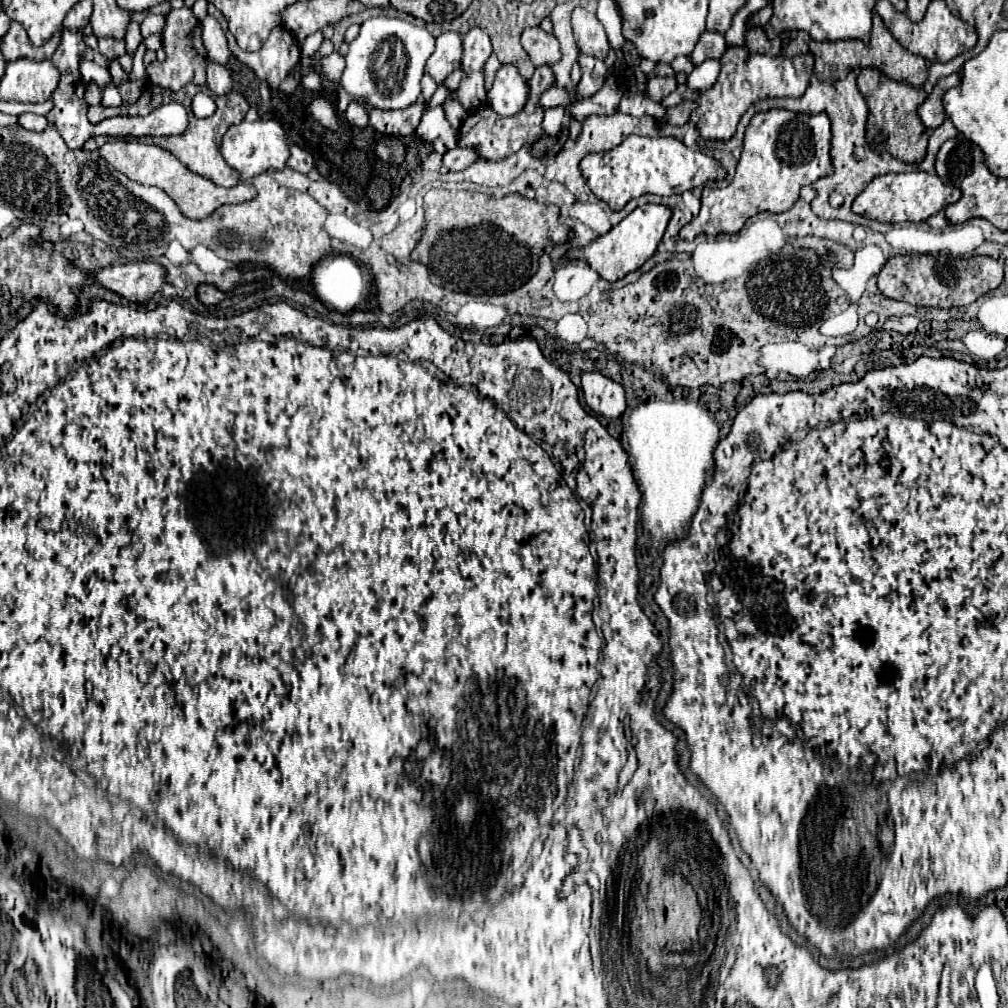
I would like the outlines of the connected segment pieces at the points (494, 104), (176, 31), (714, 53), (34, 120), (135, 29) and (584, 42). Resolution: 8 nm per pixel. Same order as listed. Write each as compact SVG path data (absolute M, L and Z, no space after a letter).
M503 65L487 91L487 103L499 115L515 115L525 105L527 91L527 83L517 75L517 69L513 65Z
M181 7L169 13L167 21L165 21L165 29L163 29L163 49L167 53L165 61L155 61L147 67L147 79L163 89L171 89L171 91L179 91L181 87L185 87L187 83L195 83L195 85L205 85L207 81L207 65L209 65L209 55L203 47L203 39L201 39L201 23L199 19L191 13L191 9Z
M705 31L701 35L701 39L697 41L697 45L695 45L695 49L693 49L693 53L689 57L691 57L691 61L695 65L701 65L707 59L719 59L725 51L727 51L725 37L721 33Z
M23 113L19 115L19 125L29 129L29 131L35 131L35 133L43 133L49 125L47 117L39 117L39 115L33 115L33 113Z
M133 19L129 21L129 25L127 25L127 31L125 31L125 43L127 43L127 53L129 55L133 55L135 53L135 49L137 49L137 45L141 43L143 39L141 39L141 33L139 33L139 23L135 23Z
M577 7L573 11L573 33L577 47L585 55L593 55L597 59L605 59L609 51L609 41L605 35L605 27L599 23L595 13L585 7Z

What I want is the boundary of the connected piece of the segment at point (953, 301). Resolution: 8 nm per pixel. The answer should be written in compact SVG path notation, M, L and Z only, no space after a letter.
M895 255L887 261L887 265L879 273L879 291L897 301L905 301L911 305L923 305L923 307L965 307L977 301L981 295L997 289L1003 283L1003 265L991 257L973 255L973 257L953 257L953 255Z

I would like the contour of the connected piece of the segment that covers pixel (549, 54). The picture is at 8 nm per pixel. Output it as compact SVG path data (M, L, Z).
M541 27L525 29L521 35L521 45L535 67L553 65L557 63L557 59L561 59L561 51L555 35L545 33Z

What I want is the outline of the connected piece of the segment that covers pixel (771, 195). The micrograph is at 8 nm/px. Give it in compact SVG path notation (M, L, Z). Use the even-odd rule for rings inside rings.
M769 109L765 113L757 113L745 131L745 143L743 153L737 163L737 173L733 181L724 189L704 187L701 197L701 211L699 215L687 223L681 229L681 237L687 241L693 241L697 235L705 233L709 237L715 237L719 233L737 233L743 223L757 215L759 211L771 211L771 213L783 213L793 207L793 203L799 199L799 191L805 185L815 183L817 179L833 173L833 161L831 161L831 119L827 113L795 113L787 109Z

